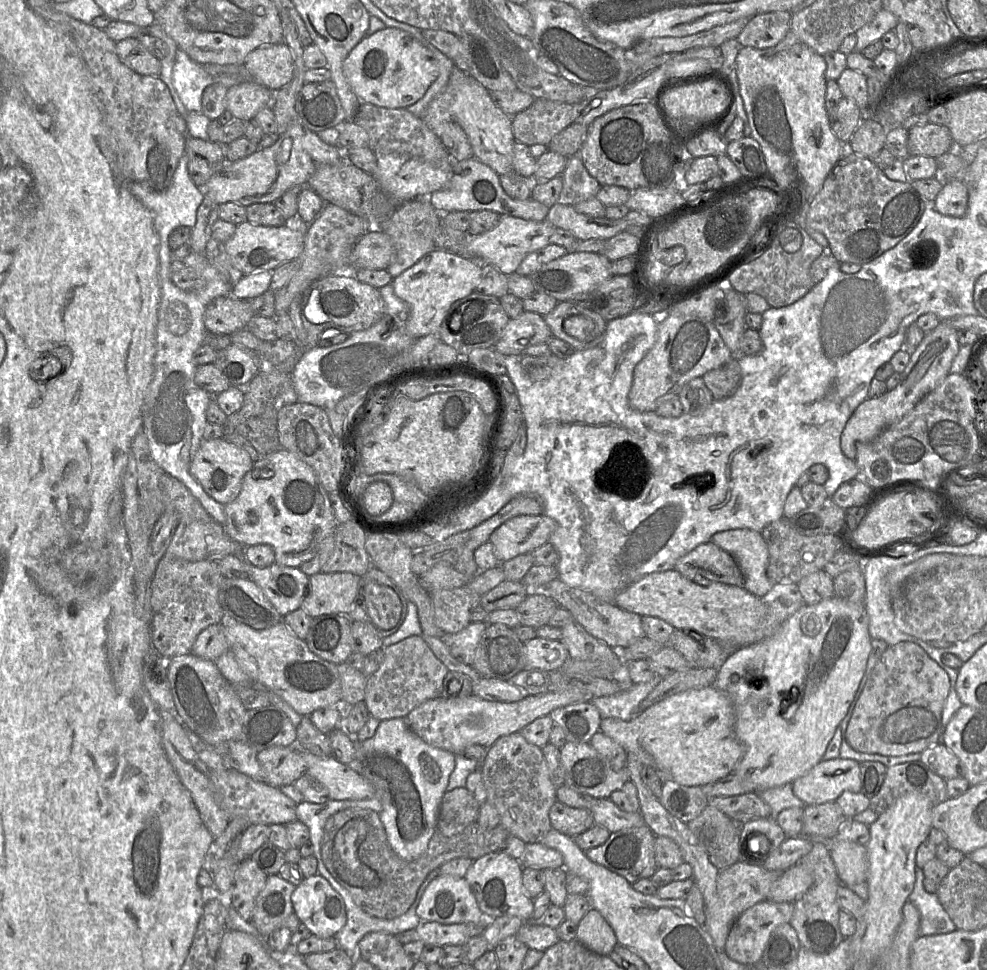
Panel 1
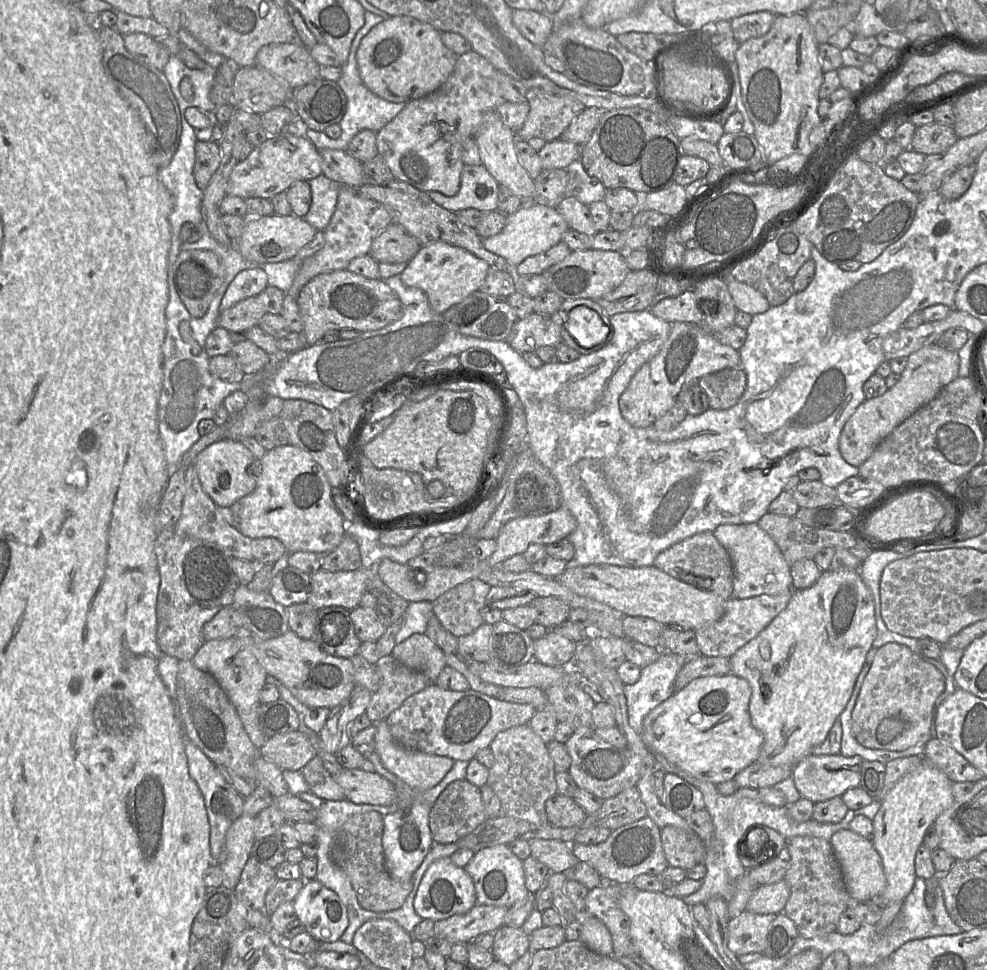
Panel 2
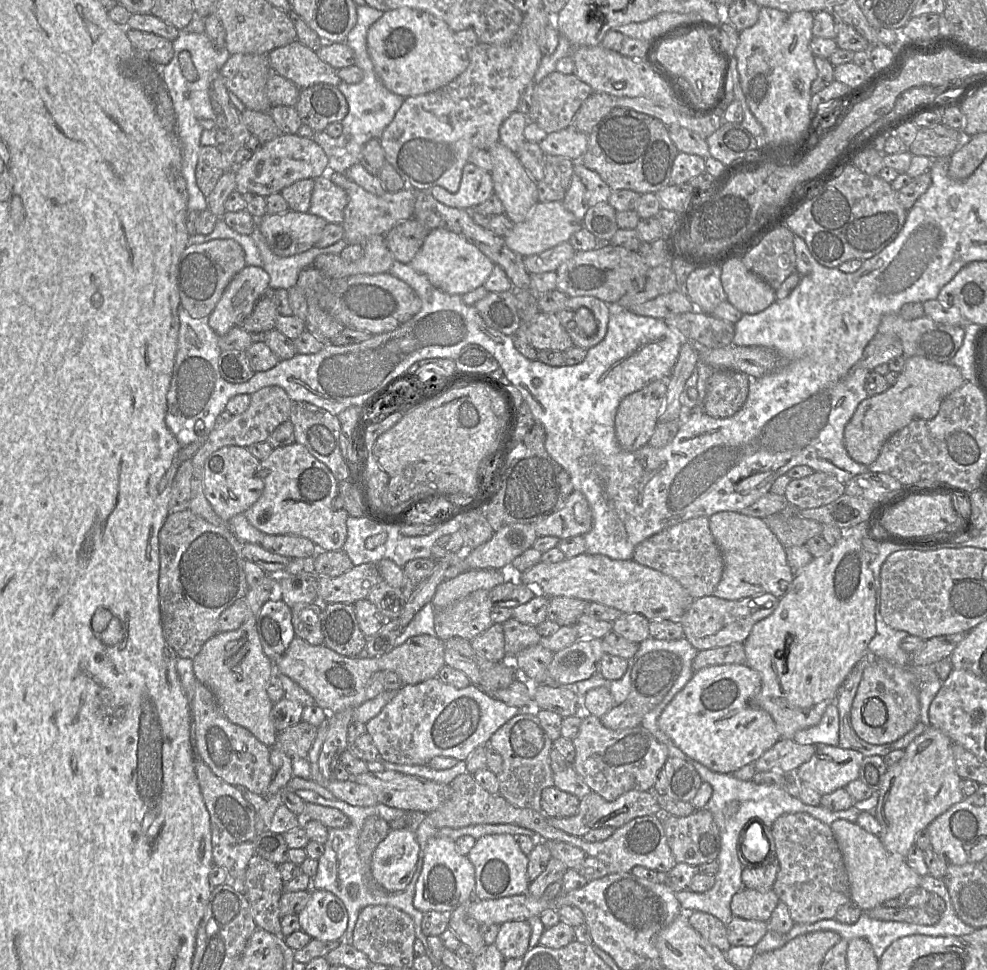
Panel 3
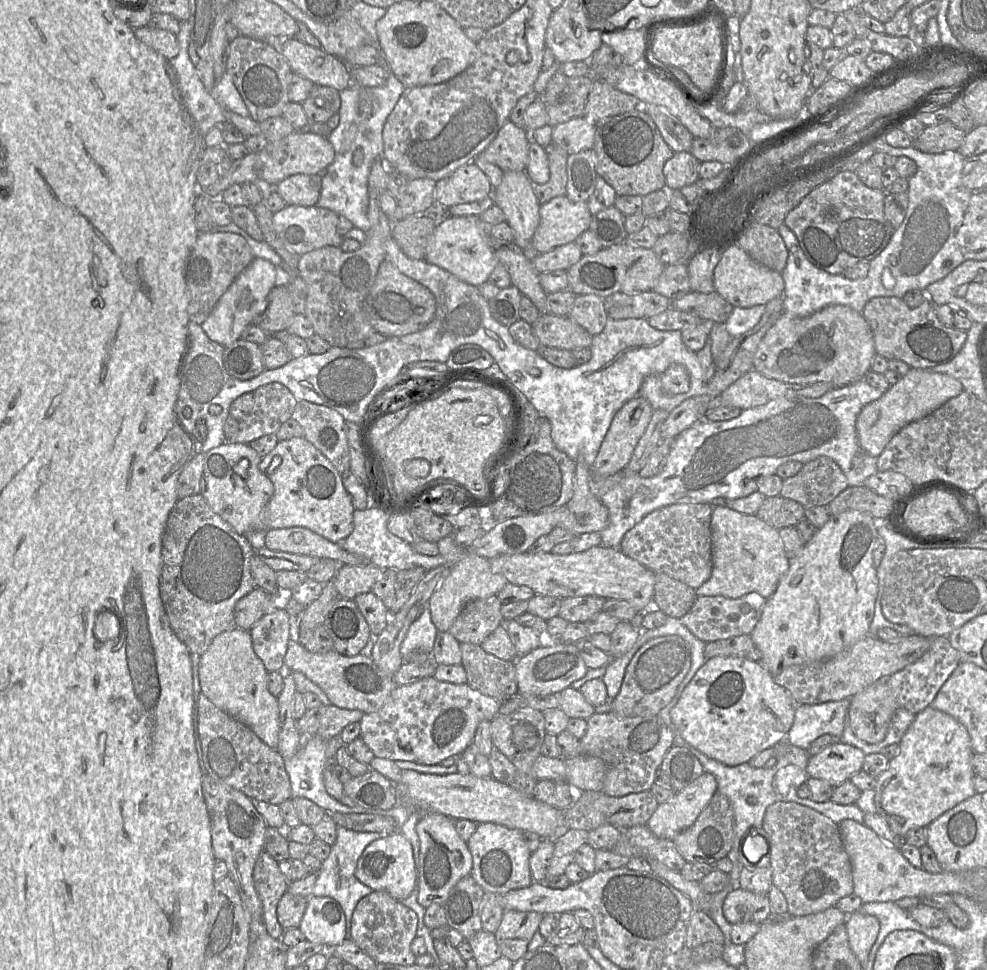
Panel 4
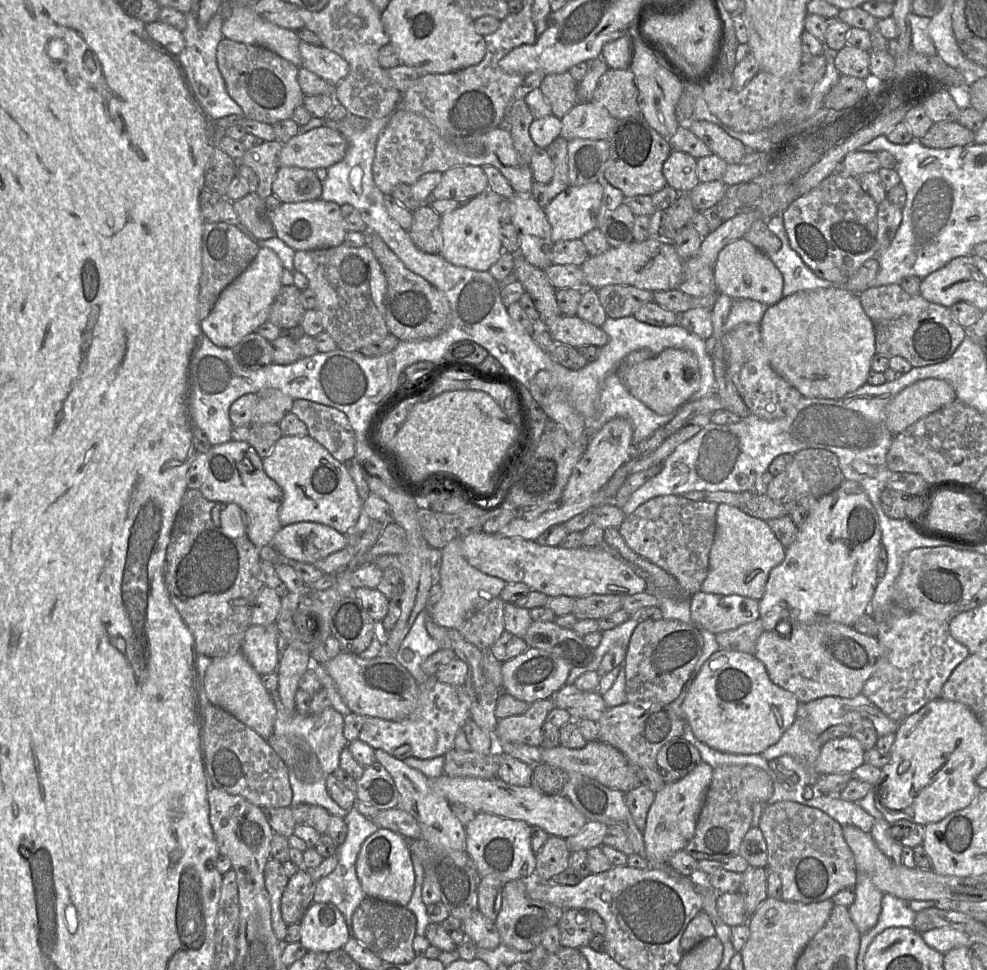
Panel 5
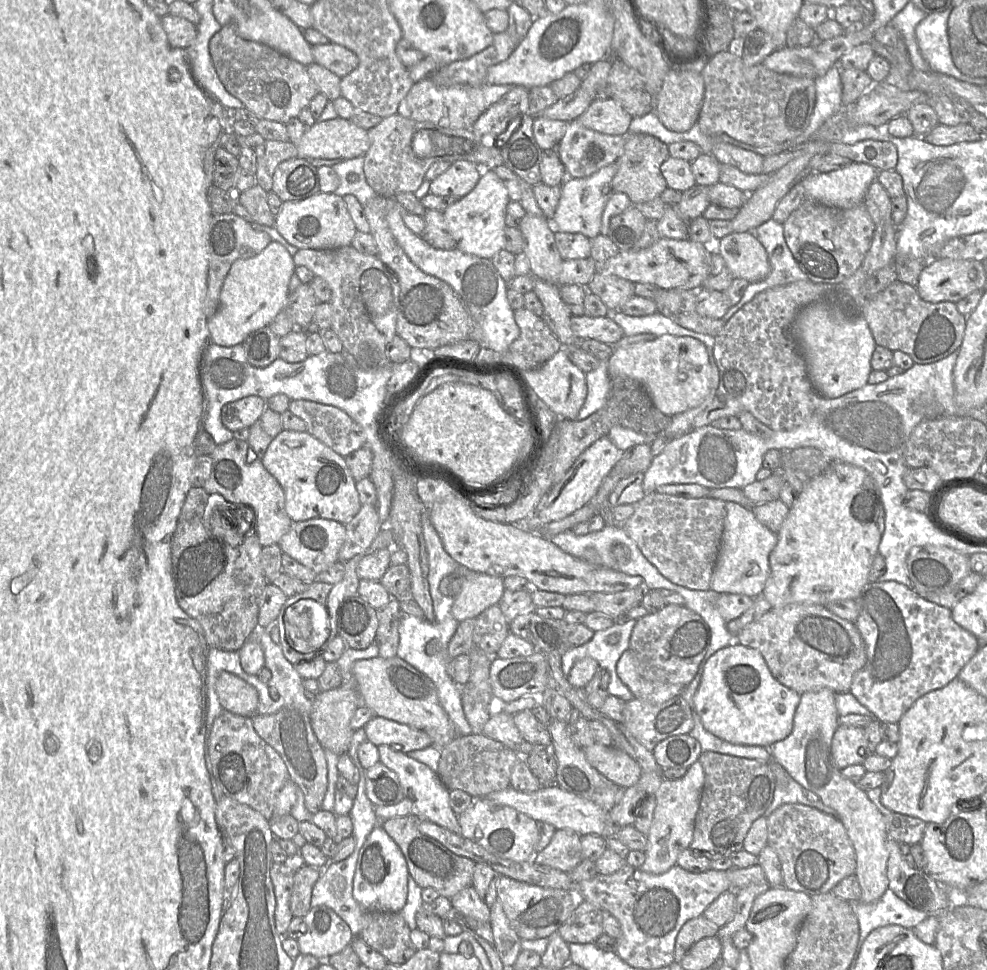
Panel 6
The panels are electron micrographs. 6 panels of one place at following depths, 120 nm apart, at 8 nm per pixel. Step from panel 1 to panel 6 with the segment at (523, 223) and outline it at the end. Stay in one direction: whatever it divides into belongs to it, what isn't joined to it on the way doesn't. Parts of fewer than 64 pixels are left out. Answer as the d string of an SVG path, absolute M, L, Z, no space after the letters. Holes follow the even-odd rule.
M614 162L585 178L567 177L561 186L560 199L551 219L555 230L581 233L590 239L600 234L603 210L613 192L611 182L617 170L617 163Z

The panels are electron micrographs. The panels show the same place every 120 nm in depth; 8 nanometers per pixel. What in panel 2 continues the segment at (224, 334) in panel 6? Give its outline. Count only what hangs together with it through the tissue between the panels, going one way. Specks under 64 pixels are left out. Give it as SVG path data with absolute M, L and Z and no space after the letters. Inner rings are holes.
M253 266L239 272L229 285L221 301L220 313L242 300L260 294L267 286L267 273L260 267Z

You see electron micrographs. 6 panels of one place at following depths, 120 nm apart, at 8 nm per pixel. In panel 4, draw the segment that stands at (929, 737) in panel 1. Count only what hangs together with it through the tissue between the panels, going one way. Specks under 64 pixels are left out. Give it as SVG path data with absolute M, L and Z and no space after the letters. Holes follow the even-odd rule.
M888 676L881 677L851 698L849 726L858 739L877 744L885 739L892 716L898 708L888 687Z

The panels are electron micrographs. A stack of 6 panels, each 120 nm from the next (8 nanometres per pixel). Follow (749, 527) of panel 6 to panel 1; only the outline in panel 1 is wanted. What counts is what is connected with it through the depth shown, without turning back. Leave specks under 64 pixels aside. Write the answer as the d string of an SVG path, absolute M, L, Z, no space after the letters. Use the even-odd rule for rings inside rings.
M746 528L725 530L715 533L711 541L736 560L748 592L762 598L773 588L767 576L768 547L760 532Z

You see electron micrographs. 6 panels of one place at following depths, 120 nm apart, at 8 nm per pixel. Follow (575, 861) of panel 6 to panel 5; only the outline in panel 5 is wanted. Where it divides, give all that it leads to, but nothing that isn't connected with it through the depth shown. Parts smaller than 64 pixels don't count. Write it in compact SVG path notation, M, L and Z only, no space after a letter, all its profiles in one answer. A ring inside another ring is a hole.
M549 836L543 847L536 853L535 877L538 880L550 881L569 867L570 855L571 852L564 838Z

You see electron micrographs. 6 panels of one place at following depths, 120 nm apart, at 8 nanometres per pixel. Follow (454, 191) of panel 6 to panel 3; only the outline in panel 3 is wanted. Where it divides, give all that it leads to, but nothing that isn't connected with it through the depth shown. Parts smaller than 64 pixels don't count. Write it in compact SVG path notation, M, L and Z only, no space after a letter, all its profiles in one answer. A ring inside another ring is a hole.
M468 162L463 167L456 193L451 193L441 186L434 186L428 192L434 199L449 207L472 211L494 193L494 185L490 172Z

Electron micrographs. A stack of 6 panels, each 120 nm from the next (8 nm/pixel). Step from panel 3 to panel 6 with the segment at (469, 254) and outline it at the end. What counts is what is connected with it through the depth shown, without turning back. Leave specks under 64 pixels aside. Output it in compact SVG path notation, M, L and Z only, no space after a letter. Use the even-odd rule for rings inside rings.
M484 168L475 188L443 213L448 230L462 252L481 258L492 257L504 248L505 215L510 198L503 181L491 168Z

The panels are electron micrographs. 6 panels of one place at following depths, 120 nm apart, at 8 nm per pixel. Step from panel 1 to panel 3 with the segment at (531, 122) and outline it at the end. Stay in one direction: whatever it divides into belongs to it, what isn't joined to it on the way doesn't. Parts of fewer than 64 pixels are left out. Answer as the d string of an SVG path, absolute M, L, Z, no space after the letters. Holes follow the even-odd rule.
M554 71L535 84L528 122L536 123L547 134L562 130L571 125L575 114L592 93L592 88L576 75Z

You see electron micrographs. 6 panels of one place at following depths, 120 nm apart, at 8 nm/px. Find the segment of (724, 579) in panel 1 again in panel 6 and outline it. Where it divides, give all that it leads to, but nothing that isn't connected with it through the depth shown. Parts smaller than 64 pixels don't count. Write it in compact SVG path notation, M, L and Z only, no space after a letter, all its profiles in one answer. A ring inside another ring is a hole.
M652 492L633 504L634 513L623 528L663 577L689 590L707 591L724 531L725 503L709 497L686 499Z

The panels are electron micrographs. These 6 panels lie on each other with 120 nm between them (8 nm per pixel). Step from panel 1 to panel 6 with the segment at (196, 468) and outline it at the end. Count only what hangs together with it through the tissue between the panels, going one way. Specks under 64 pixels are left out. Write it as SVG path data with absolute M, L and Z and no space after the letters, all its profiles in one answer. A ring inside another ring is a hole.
M233 438L232 440L226 442L224 444L217 445L210 456L212 458L212 469L211 469L209 478L204 483L204 486L202 486L205 489L205 491L208 494L215 494L215 493L220 494L221 496L223 496L225 498L226 501L228 501L230 503L240 503L240 504L243 504L244 506L250 507L254 512L252 522L254 521L254 517L255 517L256 531L257 531L257 535L258 535L261 546L266 547L266 546L270 546L273 544L278 544L281 537L287 533L287 531L290 529L290 527L293 523L293 521L289 518L289 516L287 515L287 513L285 511L284 491L283 491L282 487L280 486L279 482L265 469L265 467L262 464L261 459L254 458L255 454L250 453L250 447L249 447L249 444L247 441L237 440L237 439Z

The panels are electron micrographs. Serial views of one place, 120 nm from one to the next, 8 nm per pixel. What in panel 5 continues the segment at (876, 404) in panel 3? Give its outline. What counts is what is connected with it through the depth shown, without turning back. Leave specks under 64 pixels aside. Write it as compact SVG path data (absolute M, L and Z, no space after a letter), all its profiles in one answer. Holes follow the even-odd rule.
M928 378L899 392L885 409L887 429L898 435L918 420L953 403L957 399L953 386L945 380Z

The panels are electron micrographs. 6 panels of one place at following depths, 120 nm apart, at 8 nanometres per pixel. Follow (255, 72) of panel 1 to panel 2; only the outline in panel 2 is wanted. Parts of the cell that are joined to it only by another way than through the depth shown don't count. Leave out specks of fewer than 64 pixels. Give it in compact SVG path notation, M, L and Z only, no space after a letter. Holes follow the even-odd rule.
M299 41L263 46L256 54L255 65L278 76L292 89L321 79L321 65Z

